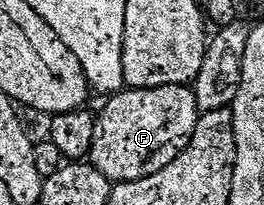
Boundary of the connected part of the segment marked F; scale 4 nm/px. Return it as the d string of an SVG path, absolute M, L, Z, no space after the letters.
M184 84L152 88L123 89L111 95L102 112L95 117L96 131L93 135L92 150L89 161L94 168L100 170L111 183L138 181L140 178L151 177L152 174L164 170L187 148L199 124L201 110L193 87Z

